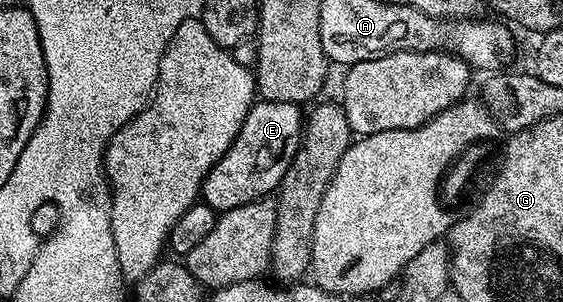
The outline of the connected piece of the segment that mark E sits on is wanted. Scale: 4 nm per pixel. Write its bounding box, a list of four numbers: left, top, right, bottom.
[201,101,305,213]

